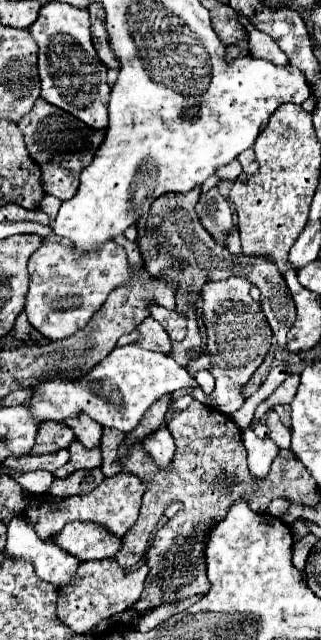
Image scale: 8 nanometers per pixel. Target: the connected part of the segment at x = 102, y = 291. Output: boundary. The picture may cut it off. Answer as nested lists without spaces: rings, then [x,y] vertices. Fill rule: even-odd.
[[[57,242],[39,246],[29,258],[31,284],[29,284],[29,292],[25,298],[25,312],[29,316],[29,322],[49,340],[55,340],[55,342],[65,340],[65,338],[73,336],[75,332],[79,332],[93,318],[93,314],[101,308],[105,298],[115,288],[129,284],[129,276],[131,276],[131,268],[127,264],[125,250],[117,242],[105,242],[101,248],[97,248],[89,254],[83,254],[83,258],[79,258],[79,254],[75,250],[69,250]]]

